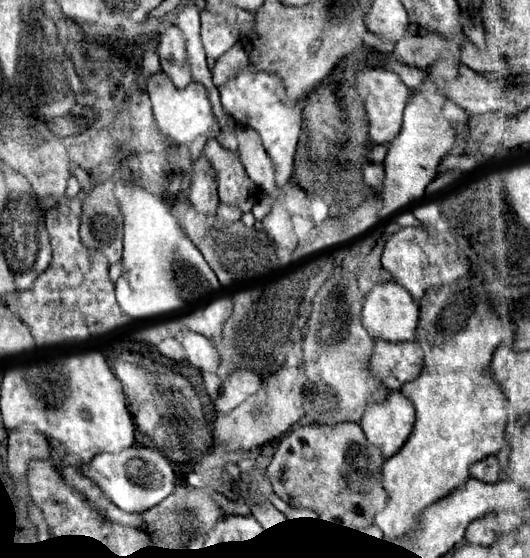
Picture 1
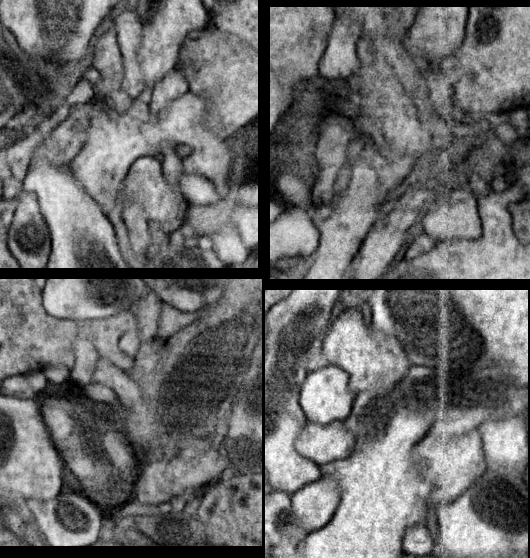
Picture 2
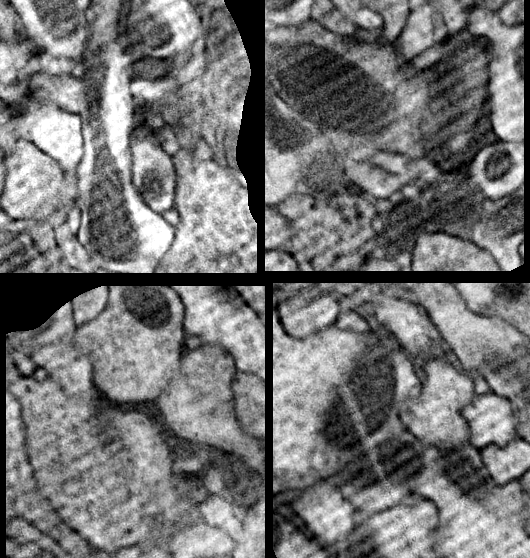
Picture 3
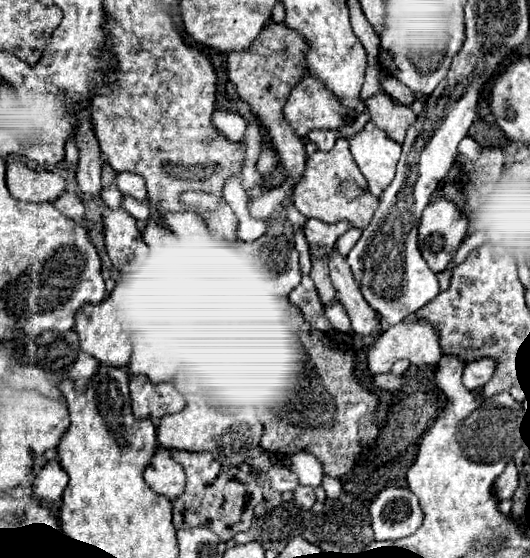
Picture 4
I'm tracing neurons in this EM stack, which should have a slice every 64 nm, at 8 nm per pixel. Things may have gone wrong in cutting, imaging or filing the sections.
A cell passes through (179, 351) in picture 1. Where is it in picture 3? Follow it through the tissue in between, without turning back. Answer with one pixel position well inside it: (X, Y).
(426, 59)

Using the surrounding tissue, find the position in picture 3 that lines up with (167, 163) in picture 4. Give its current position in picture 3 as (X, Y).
(154, 524)

